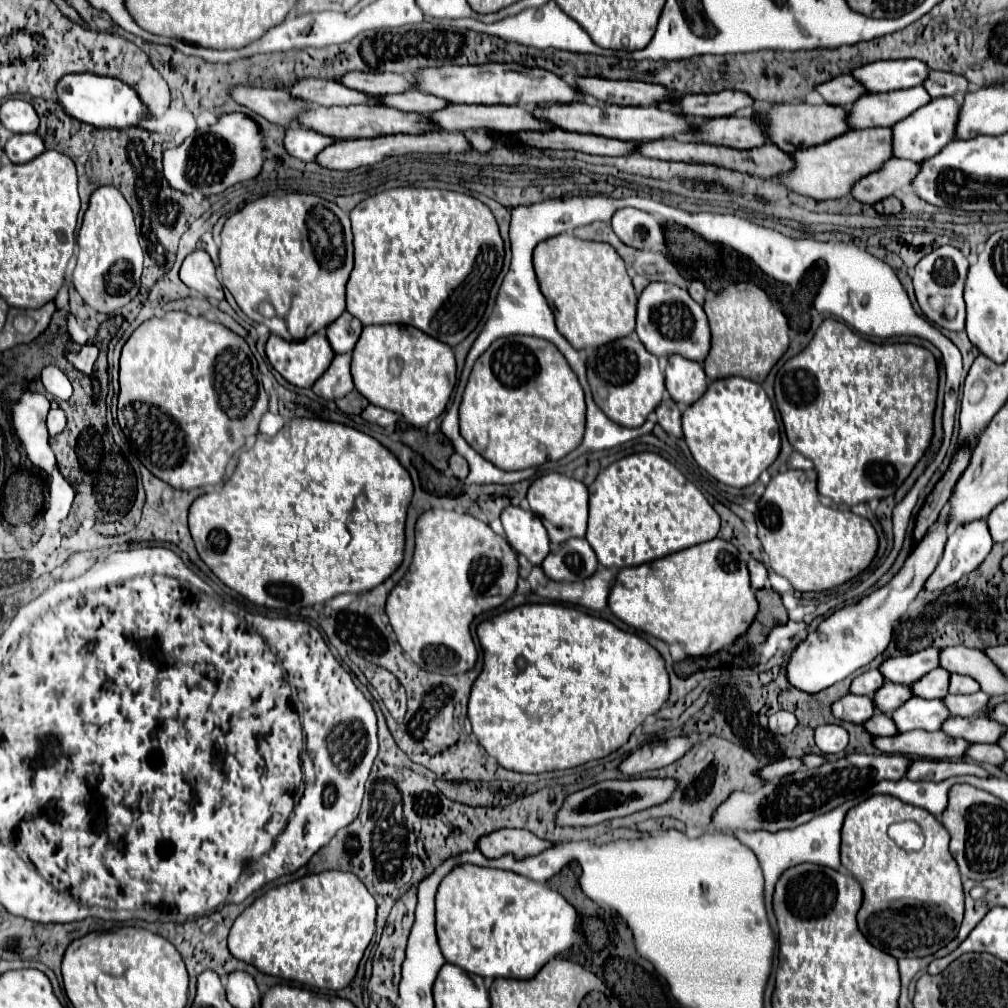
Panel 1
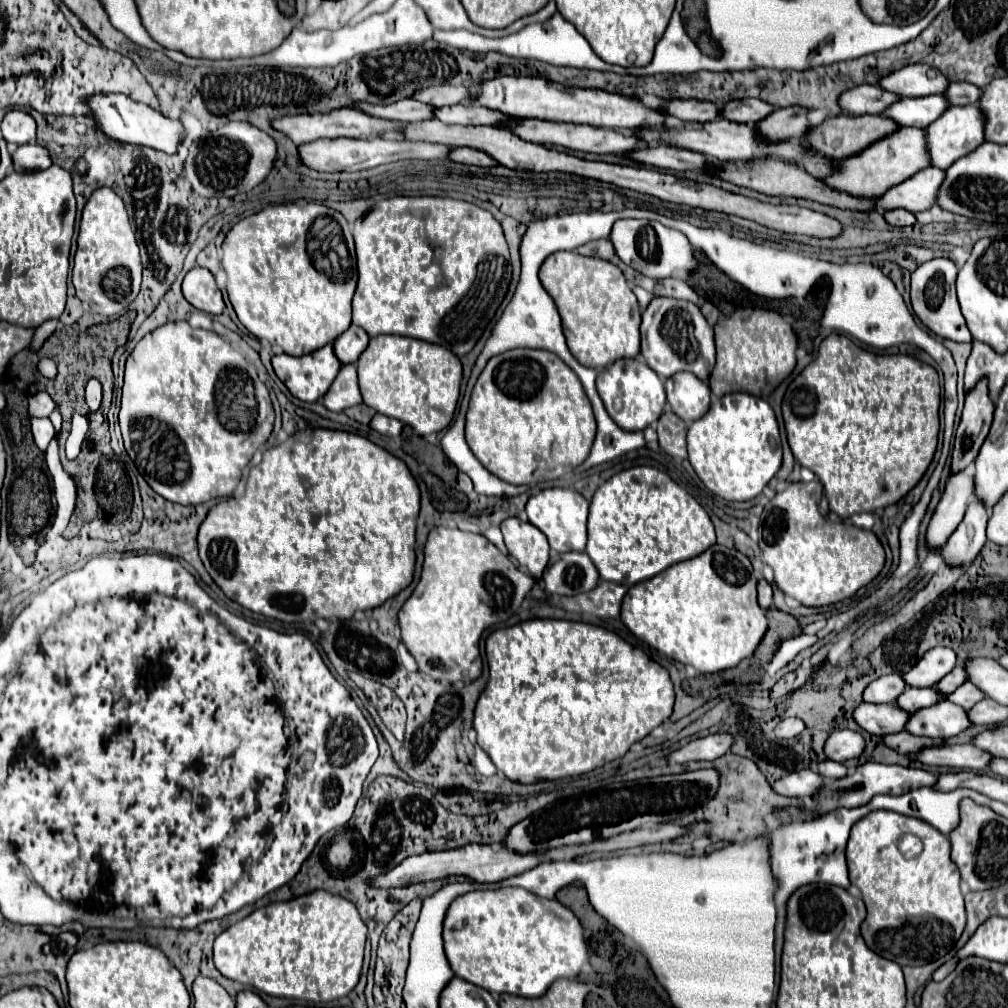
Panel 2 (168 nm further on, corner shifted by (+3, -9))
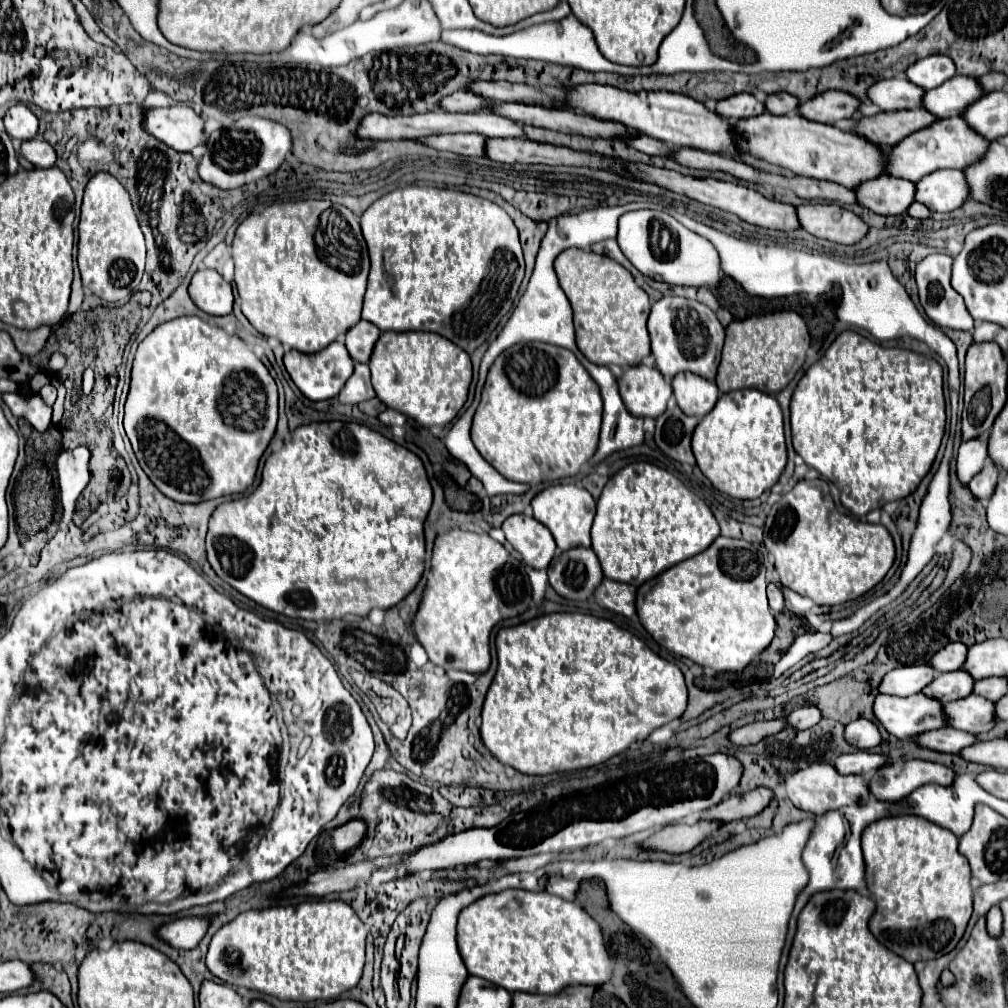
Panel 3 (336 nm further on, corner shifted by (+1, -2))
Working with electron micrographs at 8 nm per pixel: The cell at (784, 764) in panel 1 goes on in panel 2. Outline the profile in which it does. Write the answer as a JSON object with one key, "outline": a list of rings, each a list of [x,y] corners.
{"outline":[[[798,770],[774,784],[774,790],[782,796],[796,796],[796,798],[814,798],[822,788],[822,776],[812,770]]]}

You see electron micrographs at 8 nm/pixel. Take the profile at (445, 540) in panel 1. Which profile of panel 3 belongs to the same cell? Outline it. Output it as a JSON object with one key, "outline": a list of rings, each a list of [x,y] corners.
{"outline":[[[450,529],[446,533],[436,535],[434,539],[430,577],[426,581],[418,611],[414,615],[414,633],[434,665],[442,669],[484,673],[490,667],[492,627],[502,619],[510,619],[524,613],[530,601],[532,601],[532,589],[524,565],[516,557],[512,557],[512,553],[504,545],[494,541],[488,533]]]}

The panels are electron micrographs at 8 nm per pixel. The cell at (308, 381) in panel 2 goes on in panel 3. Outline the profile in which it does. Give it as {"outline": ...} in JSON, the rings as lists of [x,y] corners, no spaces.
{"outline":[[[330,343],[328,347],[324,347],[318,353],[300,353],[300,351],[288,351],[284,353],[284,365],[286,371],[290,373],[292,381],[296,383],[296,387],[302,391],[302,395],[306,395],[312,401],[324,401],[324,399],[332,399],[340,393],[340,389],[344,387],[346,379],[352,375],[352,357],[348,355],[344,343]]]}

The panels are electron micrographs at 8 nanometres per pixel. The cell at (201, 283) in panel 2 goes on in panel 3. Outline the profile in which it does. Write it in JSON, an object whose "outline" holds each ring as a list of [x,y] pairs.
{"outline":[[[198,269],[188,285],[188,293],[192,301],[210,315],[232,313],[232,287],[214,269]]]}

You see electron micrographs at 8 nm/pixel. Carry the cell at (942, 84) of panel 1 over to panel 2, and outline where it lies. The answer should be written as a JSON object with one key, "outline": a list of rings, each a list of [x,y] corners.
{"outline":[[[960,82],[960,84],[950,84],[948,90],[946,90],[946,96],[952,104],[978,104],[980,100],[980,94],[982,90],[974,84],[966,84],[966,82]]]}

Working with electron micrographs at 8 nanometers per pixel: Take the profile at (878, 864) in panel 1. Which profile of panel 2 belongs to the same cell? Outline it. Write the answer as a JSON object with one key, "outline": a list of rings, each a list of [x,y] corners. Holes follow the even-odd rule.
{"outline":[[[878,810],[864,816],[852,826],[846,856],[850,868],[850,882],[862,892],[862,898],[866,902],[868,916],[862,922],[862,936],[870,950],[900,966],[924,966],[932,960],[946,956],[952,950],[952,946],[956,944],[966,926],[966,910],[964,896],[960,890],[960,872],[958,866],[950,860],[948,836],[940,834],[924,820],[896,816],[888,810]],[[904,834],[914,834],[922,840],[924,848],[918,856],[904,858],[904,854],[900,852],[898,842]]]}

